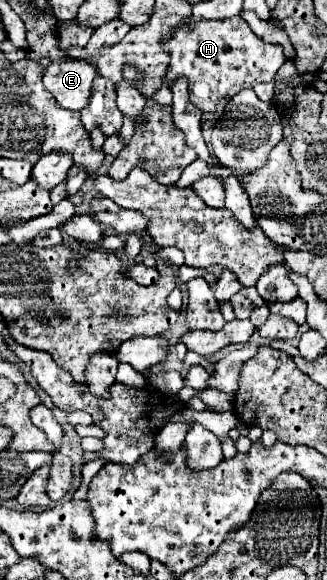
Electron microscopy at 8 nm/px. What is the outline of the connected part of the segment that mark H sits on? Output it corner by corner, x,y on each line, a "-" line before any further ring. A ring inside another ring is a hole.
242,16
200,22
186,18
184,22
188,22
192,30
186,24
180,24
174,36
162,42
170,50
168,84
186,76
190,82
190,100
202,112
214,112
220,100
242,88
252,88
258,82
272,82
280,66
286,62
282,48
258,40
-
206,82
210,82
210,96
206,96

